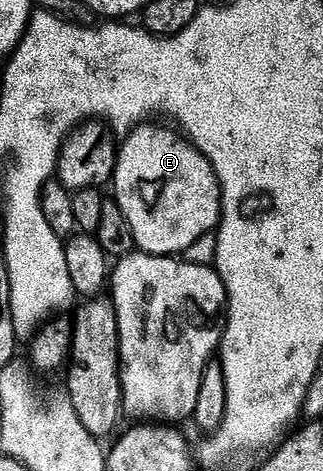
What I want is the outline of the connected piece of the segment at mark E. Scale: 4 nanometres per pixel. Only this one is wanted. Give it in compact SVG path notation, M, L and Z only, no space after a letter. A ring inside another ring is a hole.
M139 123L121 141L112 196L124 210L141 251L177 257L196 238L217 229L222 219L222 187L208 158L181 131L150 123Z

